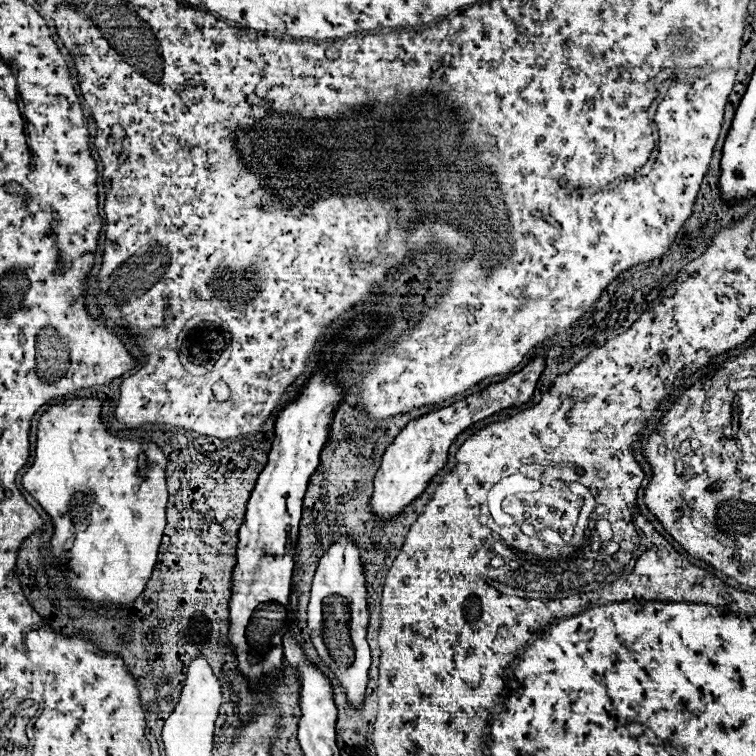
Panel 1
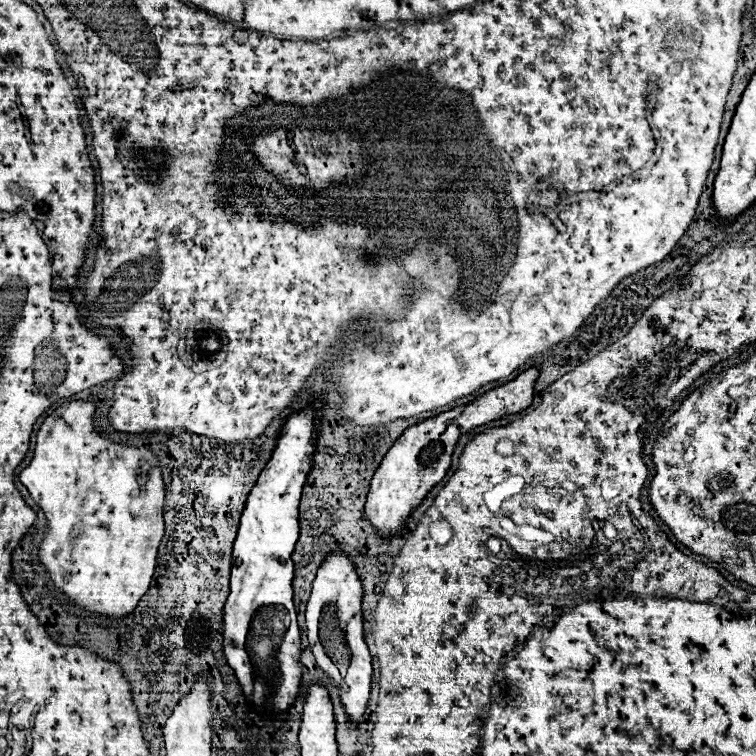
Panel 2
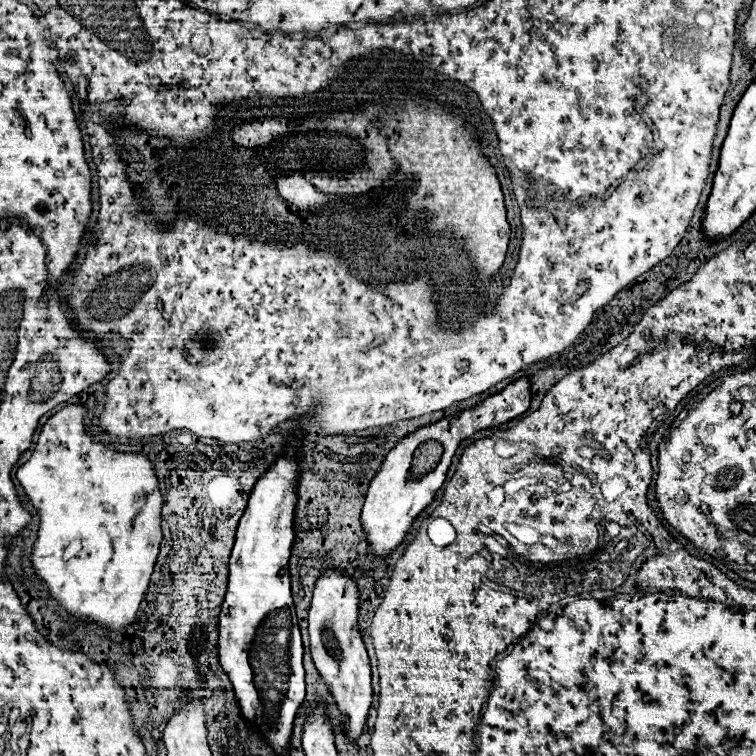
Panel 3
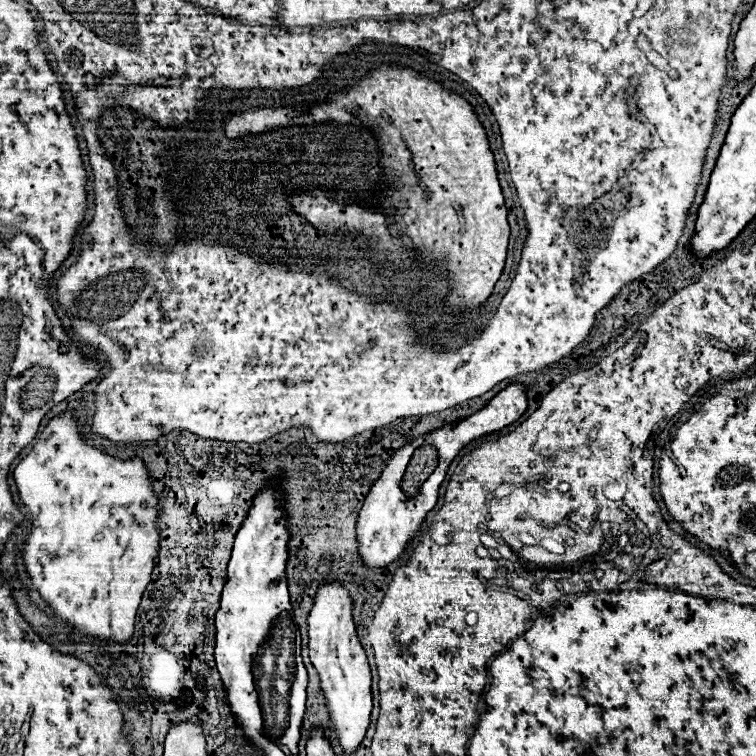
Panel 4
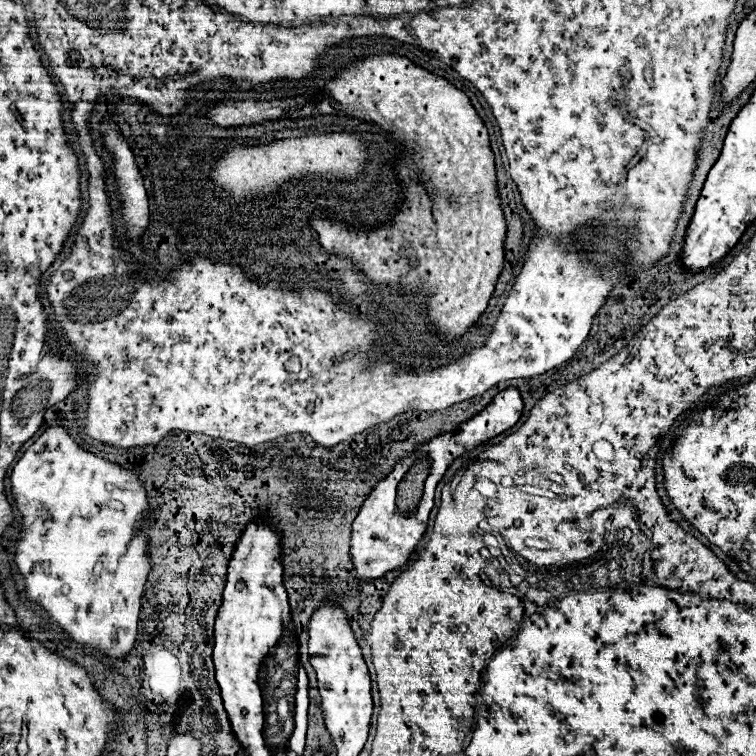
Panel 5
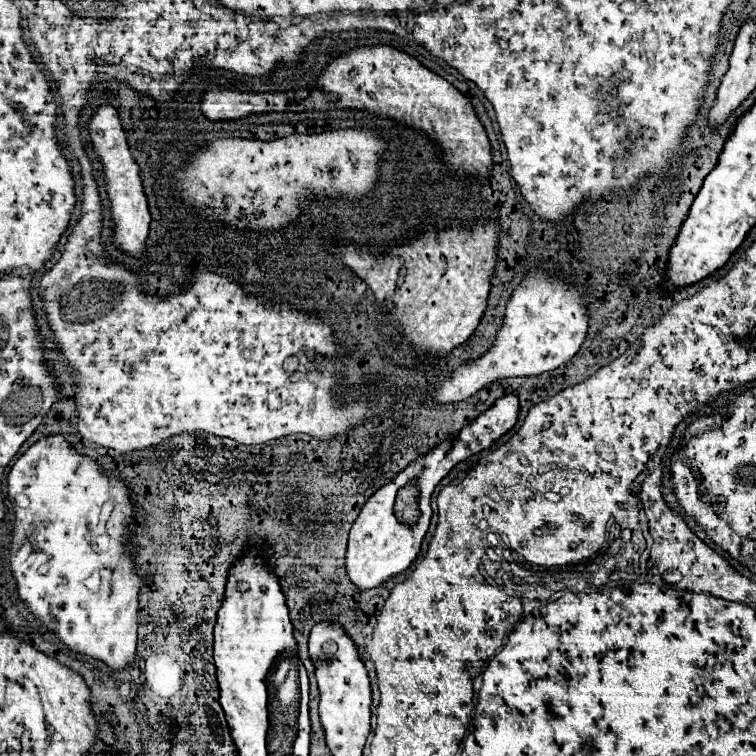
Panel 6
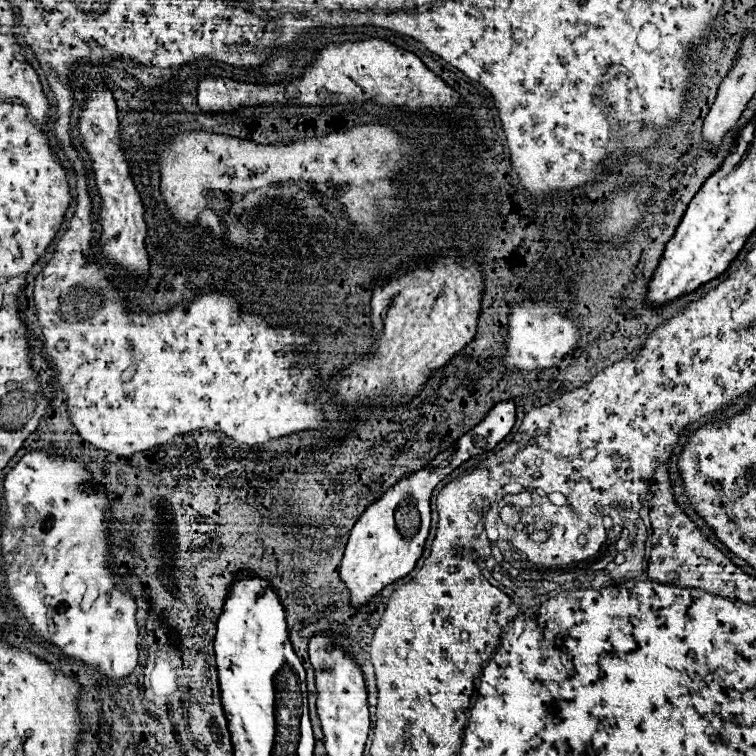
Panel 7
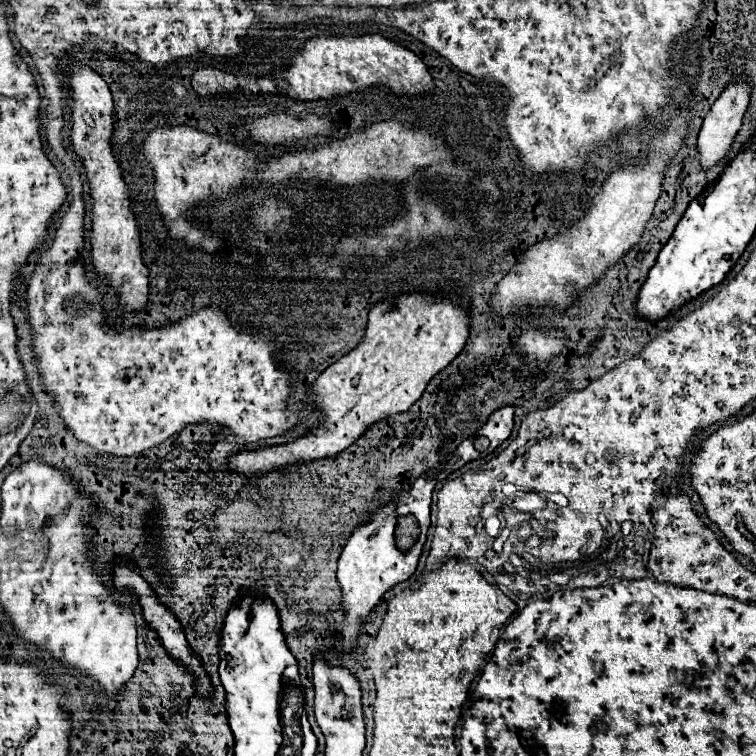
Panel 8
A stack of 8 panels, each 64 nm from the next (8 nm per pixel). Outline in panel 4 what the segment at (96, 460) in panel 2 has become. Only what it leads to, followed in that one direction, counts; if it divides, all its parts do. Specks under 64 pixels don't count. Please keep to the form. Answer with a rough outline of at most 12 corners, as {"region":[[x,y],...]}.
{"region":[[54,416],[14,468],[24,564],[82,634],[132,638],[158,554],[144,460]]}

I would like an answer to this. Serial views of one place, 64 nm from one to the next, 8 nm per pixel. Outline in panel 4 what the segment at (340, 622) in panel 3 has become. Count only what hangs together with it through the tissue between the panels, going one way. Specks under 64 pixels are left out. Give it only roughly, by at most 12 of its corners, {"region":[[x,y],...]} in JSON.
{"region":[[324,582],[308,616],[310,660],[346,752],[372,712],[350,590]]}

